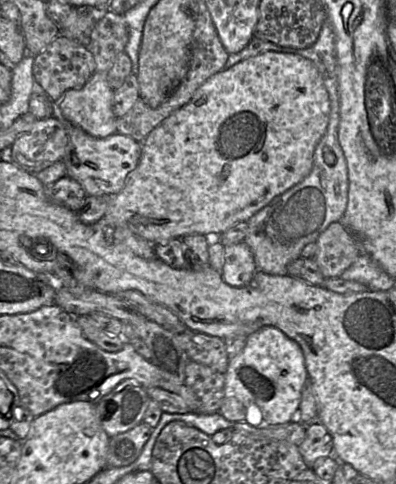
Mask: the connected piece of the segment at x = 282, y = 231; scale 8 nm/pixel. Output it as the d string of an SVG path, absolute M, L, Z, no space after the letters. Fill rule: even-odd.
M325 20L316 42L308 48L280 47L253 38L240 52L228 56L224 69L264 52L295 54L310 60L323 79L330 101L329 122L315 148L313 166L309 175L283 194L275 197L247 221L248 232L243 241L253 252L257 271L271 275L285 275L288 265L301 256L303 248L316 241L329 224L340 221L346 209L348 198L347 165L338 141L340 119L337 85L338 65L334 34L329 22Z

